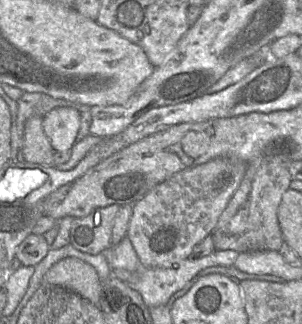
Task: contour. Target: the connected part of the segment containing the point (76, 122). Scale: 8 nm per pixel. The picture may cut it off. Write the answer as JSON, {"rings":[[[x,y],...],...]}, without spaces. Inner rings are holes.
{"rings":[[[72,107],[54,108],[43,117],[42,126],[54,151],[71,150],[80,128],[80,113]]]}

